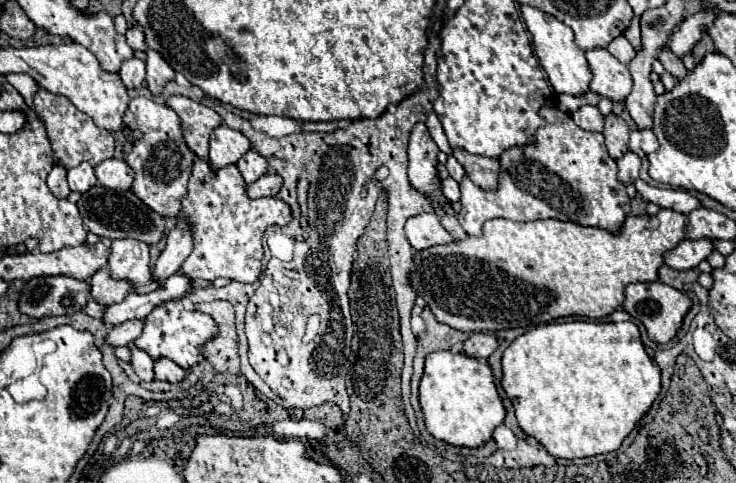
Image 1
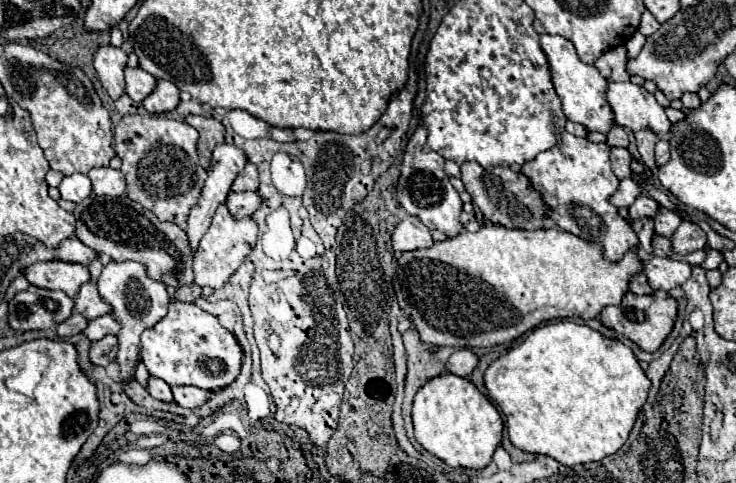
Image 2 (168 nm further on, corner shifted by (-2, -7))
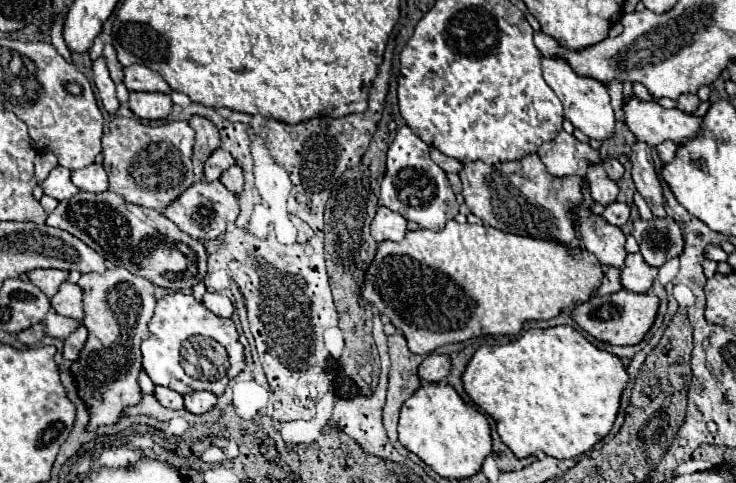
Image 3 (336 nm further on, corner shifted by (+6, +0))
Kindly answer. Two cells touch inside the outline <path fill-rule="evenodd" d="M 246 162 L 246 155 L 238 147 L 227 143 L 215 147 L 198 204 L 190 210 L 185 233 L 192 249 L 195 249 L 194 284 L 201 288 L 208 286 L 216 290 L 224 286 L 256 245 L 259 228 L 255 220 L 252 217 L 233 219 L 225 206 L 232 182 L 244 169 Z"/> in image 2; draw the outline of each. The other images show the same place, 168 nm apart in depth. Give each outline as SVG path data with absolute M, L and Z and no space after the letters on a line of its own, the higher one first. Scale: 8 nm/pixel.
M223 143L214 148L210 166L207 167L207 178L204 187L202 187L200 198L198 198L198 204L192 207L187 219L188 227L185 233L188 235L188 242L191 243L192 249L198 248L200 239L202 239L204 232L208 231L210 227L213 215L215 215L219 205L227 199L232 182L234 182L236 176L244 169L246 162L246 155L238 147Z
M225 202L219 205L208 231L200 239L198 248L195 249L193 261L194 284L199 287L211 287L213 290L220 289L227 283L234 272L242 265L246 257L250 254L251 249L255 247L258 226L252 217L244 219L233 219L225 206Z

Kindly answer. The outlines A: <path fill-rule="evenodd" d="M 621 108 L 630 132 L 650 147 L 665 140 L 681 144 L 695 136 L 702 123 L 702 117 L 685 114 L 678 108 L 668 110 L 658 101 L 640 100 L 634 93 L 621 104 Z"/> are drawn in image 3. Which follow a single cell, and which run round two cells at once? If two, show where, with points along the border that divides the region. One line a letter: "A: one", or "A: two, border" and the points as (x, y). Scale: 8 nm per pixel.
A: one

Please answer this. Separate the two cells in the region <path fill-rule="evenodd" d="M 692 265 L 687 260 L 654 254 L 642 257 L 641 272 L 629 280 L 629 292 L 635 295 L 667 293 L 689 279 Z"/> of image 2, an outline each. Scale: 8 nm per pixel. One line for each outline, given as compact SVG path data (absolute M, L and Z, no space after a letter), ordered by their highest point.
M654 254L642 257L641 273L649 287L656 293L667 293L689 279L692 265L687 260L675 260L670 256Z
M641 272L636 273L629 280L628 289L629 292L635 295L651 295L656 293L655 290L652 290L652 287L649 287L645 275Z

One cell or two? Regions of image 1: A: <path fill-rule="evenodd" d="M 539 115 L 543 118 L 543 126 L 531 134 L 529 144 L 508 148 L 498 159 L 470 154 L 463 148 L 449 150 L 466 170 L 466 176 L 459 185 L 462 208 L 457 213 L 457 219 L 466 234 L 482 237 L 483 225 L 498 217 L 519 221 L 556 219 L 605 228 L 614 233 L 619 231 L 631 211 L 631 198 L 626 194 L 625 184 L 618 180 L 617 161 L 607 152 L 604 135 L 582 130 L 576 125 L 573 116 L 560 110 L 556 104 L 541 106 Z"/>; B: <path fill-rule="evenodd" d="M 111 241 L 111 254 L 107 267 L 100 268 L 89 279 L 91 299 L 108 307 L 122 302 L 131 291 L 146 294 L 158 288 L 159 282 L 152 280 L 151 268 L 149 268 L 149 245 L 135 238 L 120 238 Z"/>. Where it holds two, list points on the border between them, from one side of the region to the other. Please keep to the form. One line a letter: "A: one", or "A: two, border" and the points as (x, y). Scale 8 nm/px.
A: two, border (498, 159), (496, 183), (493, 188), (483, 188), (466, 176)
B: two, border (107, 267), (114, 277), (127, 279), (133, 290)

